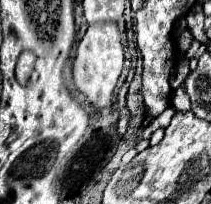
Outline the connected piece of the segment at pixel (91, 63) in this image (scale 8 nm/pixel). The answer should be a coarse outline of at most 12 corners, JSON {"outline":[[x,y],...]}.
{"outline":[[116,22],[90,24],[72,66],[94,106],[112,98],[124,64]]}

